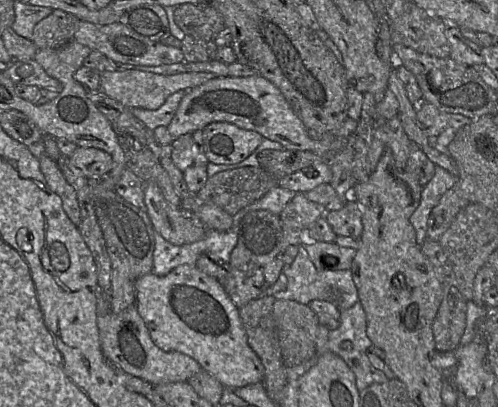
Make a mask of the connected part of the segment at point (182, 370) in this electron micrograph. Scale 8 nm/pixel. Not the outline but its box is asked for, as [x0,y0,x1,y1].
[97,304,202,385]

